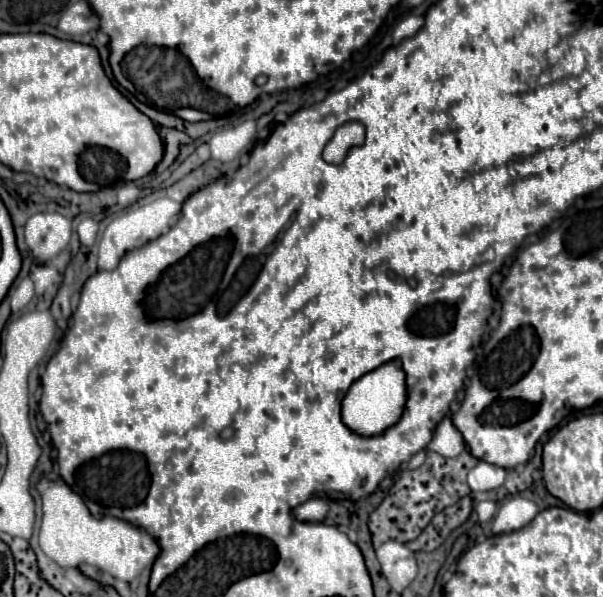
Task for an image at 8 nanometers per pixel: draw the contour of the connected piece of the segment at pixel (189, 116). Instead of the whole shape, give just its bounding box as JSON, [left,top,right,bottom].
[174,108,212,122]

